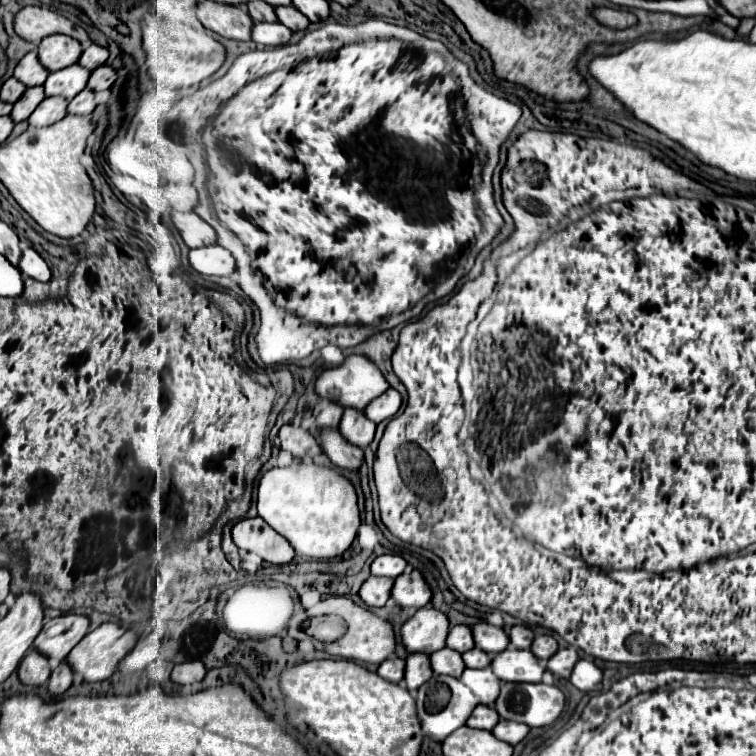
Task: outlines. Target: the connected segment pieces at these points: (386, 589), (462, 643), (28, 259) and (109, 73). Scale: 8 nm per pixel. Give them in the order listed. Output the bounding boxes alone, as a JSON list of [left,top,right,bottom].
[[360,577,392,607],[446,625,474,653],[18,249,50,283],[88,65,116,91]]

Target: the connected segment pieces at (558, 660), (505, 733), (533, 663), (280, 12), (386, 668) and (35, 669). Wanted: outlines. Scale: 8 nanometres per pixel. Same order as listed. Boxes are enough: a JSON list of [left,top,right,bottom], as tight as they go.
[[546,647,578,679],[492,721,530,745],[490,649,544,683],[276,5,310,31],[376,657,404,683],[18,651,52,687]]

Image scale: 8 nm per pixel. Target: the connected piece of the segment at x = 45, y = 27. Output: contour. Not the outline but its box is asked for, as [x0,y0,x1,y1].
[14,7,88,45]

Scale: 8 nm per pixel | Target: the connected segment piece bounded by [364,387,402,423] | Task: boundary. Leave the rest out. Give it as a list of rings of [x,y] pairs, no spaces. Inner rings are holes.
[[[388,389],[384,391],[378,399],[374,399],[374,403],[370,403],[370,407],[366,407],[366,417],[374,423],[382,423],[384,419],[390,419],[396,415],[396,411],[400,409],[400,393],[396,389]]]

